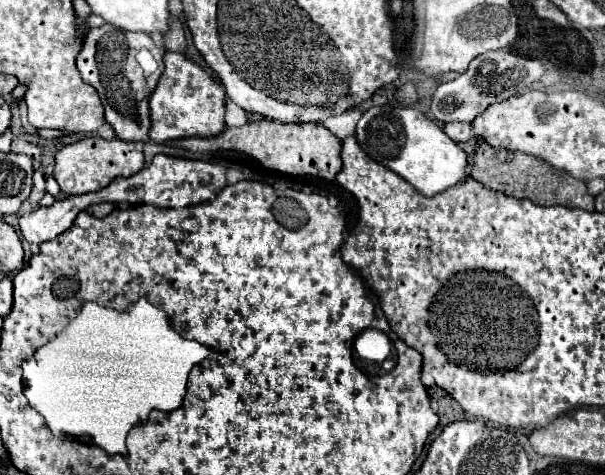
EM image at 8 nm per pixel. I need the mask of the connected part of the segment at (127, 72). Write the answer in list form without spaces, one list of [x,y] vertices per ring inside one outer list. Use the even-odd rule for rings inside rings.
[[[113,24],[93,28],[85,36],[81,54],[77,56],[77,68],[81,72],[81,78],[99,92],[99,98],[105,108],[105,122],[115,130],[117,138],[125,142],[149,142],[149,96],[153,94],[163,72],[163,54],[165,50],[159,48],[151,36],[141,32],[123,32]],[[141,48],[147,48],[159,64],[159,68],[151,76],[145,76],[141,66],[137,64],[135,56]]]

